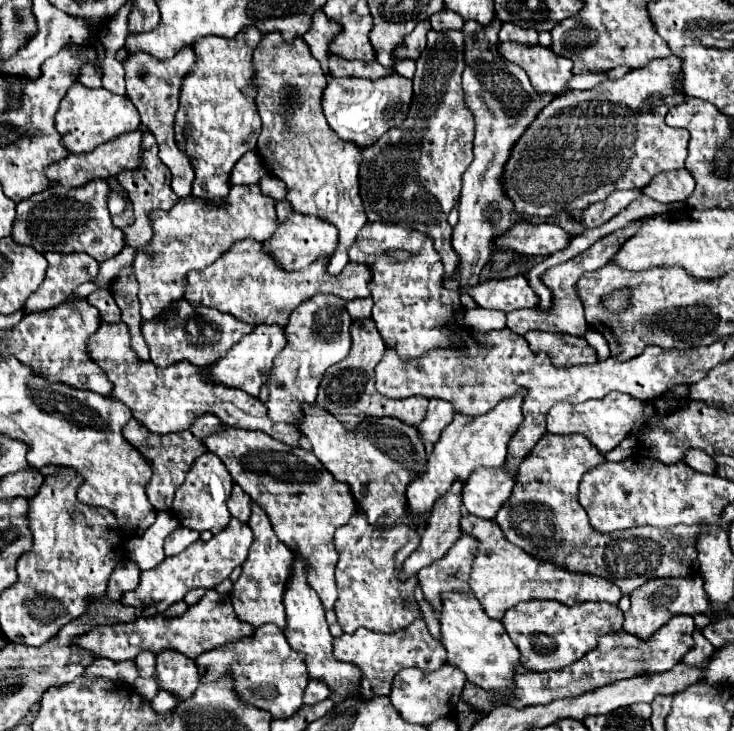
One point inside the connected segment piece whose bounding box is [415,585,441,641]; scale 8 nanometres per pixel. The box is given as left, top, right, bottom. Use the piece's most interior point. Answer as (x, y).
(433, 624)

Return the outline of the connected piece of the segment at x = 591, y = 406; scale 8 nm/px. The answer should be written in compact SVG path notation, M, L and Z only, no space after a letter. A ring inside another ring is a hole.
M609 392L609 396L601 400L589 400L577 406L571 404L557 404L547 414L547 430L553 434L583 434L591 440L593 446L597 446L603 454L613 450L623 438L631 434L635 424L641 422L643 416L643 402L637 398L631 398L629 394L621 392Z

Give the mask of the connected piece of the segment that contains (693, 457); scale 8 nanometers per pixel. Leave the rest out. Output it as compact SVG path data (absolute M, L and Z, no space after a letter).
M695 448L687 450L685 462L689 466L693 466L697 472L707 472L707 474L715 474L715 468L717 468L717 464L711 456L707 456L703 450L695 450Z

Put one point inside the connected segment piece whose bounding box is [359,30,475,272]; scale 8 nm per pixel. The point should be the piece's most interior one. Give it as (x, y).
(412, 177)

